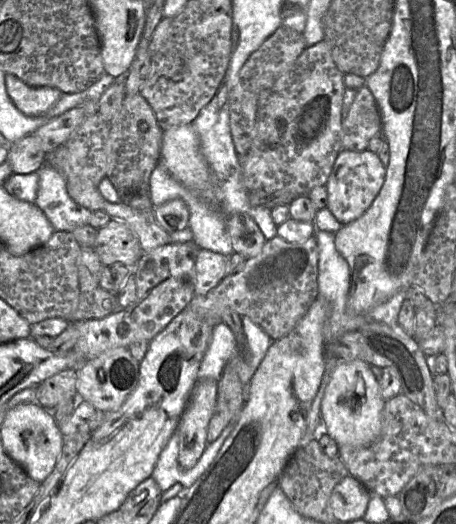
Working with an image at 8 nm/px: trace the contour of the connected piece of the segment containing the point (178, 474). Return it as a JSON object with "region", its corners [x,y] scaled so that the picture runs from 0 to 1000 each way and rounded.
{"region":[[[509,803],[476,840],[456,847],[436,880],[419,895],[401,895],[390,882],[395,842],[390,815],[353,863],[331,906],[353,937],[362,939],[388,922],[395,922],[406,935],[414,933],[467,882],[496,836],[513,819],[518,803]]]}

